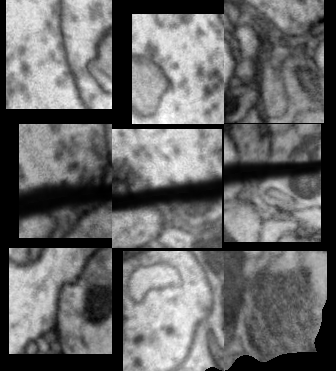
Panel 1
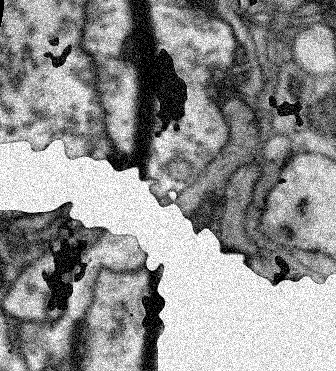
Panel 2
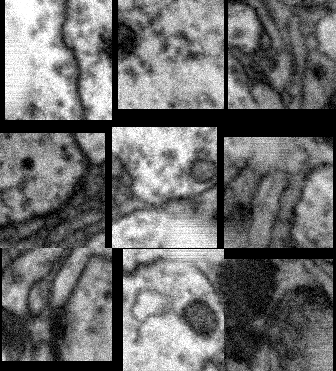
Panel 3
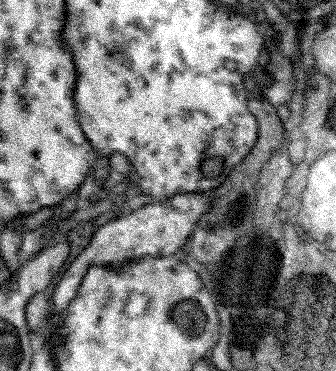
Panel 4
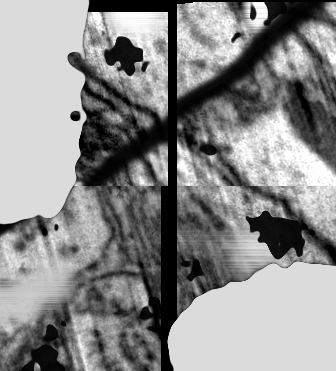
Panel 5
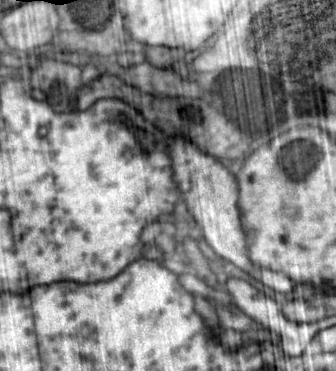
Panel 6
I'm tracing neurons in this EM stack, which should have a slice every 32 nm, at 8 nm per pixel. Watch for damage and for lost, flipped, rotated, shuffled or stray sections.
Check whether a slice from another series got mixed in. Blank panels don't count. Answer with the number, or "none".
5

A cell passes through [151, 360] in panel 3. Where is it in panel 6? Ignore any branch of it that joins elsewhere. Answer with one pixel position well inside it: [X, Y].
[310, 209]

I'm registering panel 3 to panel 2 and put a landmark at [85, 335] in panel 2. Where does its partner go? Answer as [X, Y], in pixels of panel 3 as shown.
[65, 325]

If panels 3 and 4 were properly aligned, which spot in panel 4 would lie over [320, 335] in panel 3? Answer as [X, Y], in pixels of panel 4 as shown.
[323, 324]

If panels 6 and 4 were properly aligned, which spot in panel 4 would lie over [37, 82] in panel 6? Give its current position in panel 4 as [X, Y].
[278, 60]

